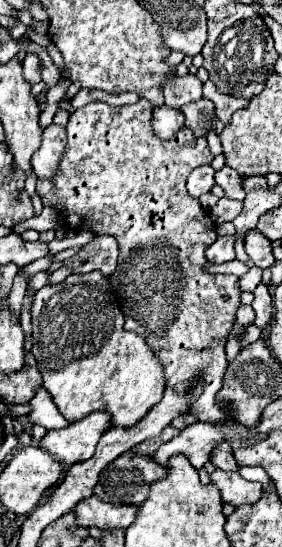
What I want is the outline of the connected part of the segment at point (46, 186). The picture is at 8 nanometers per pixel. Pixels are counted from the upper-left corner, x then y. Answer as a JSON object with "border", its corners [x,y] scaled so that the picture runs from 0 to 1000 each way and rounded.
{"border":[[[489,183],[482,190],[468,194],[433,194],[433,197],[397,197],[369,186],[326,186],[326,190],[305,190],[298,197],[277,197],[241,227],[234,227],[234,249],[241,249],[241,260],[234,260],[234,271],[227,271],[227,285],[213,293],[213,307],[199,311],[199,318],[170,329],[135,329],[128,336],[128,351],[149,358],[149,369],[156,377],[184,377],[199,384],[220,388],[227,402],[234,402],[234,413],[255,417],[255,420],[319,420],[333,428],[390,428],[418,439],[426,446],[426,472],[418,472],[418,490],[411,497],[390,505],[390,519],[397,527],[411,530],[411,537],[426,541],[426,563],[433,563],[433,574],[447,581],[447,592],[440,600],[447,603],[468,603],[496,614],[518,618],[525,633],[539,636],[539,644],[567,654],[574,669],[582,669],[582,684],[589,684],[589,702],[603,709],[617,709],[624,717],[652,720],[652,713],[716,684],[723,687],[723,717],[716,724],[681,739],[674,753],[716,768],[716,771],[752,771],[752,775],[773,775],[787,764],[809,764],[809,750],[766,735],[766,717],[780,713],[787,706],[787,687],[801,680],[801,647],[794,647],[794,629],[801,629],[801,618],[823,603],[823,592],[837,585],[837,567],[851,559],[851,527],[844,527],[844,508],[837,505],[816,505],[816,501],[730,501],[723,497],[723,483],[730,483],[730,472],[723,472],[723,457],[773,435],[766,431],[766,410],[752,406],[752,399],[738,395],[738,388],[709,377],[709,369],[681,358],[667,358],[660,351],[660,322],[716,302],[745,302],[759,291],[752,283],[734,254],[727,249],[691,252],[681,249],[681,241],[667,234],[638,234],[638,241],[624,241],[603,256],[567,256],[546,241],[539,241],[539,230],[532,230],[532,216],[539,216],[539,190],[525,183]]]}

